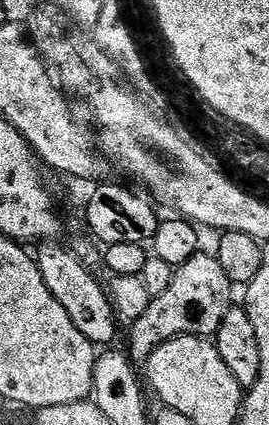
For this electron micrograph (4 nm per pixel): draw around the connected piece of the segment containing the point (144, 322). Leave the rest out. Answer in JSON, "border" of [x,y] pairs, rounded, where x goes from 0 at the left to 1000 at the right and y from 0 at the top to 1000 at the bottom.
{"border":[[[736,595],[710,605],[710,614],[654,631],[636,671],[621,671],[610,689],[576,694],[561,718],[546,718],[546,736],[532,736],[532,746],[517,746],[517,755],[476,772],[472,833],[498,856],[539,856],[572,821],[669,788],[758,784],[777,793],[803,791],[829,746],[844,746],[855,722],[870,720],[874,671],[851,659],[844,642],[829,642],[829,624],[803,598],[762,598]]]}

